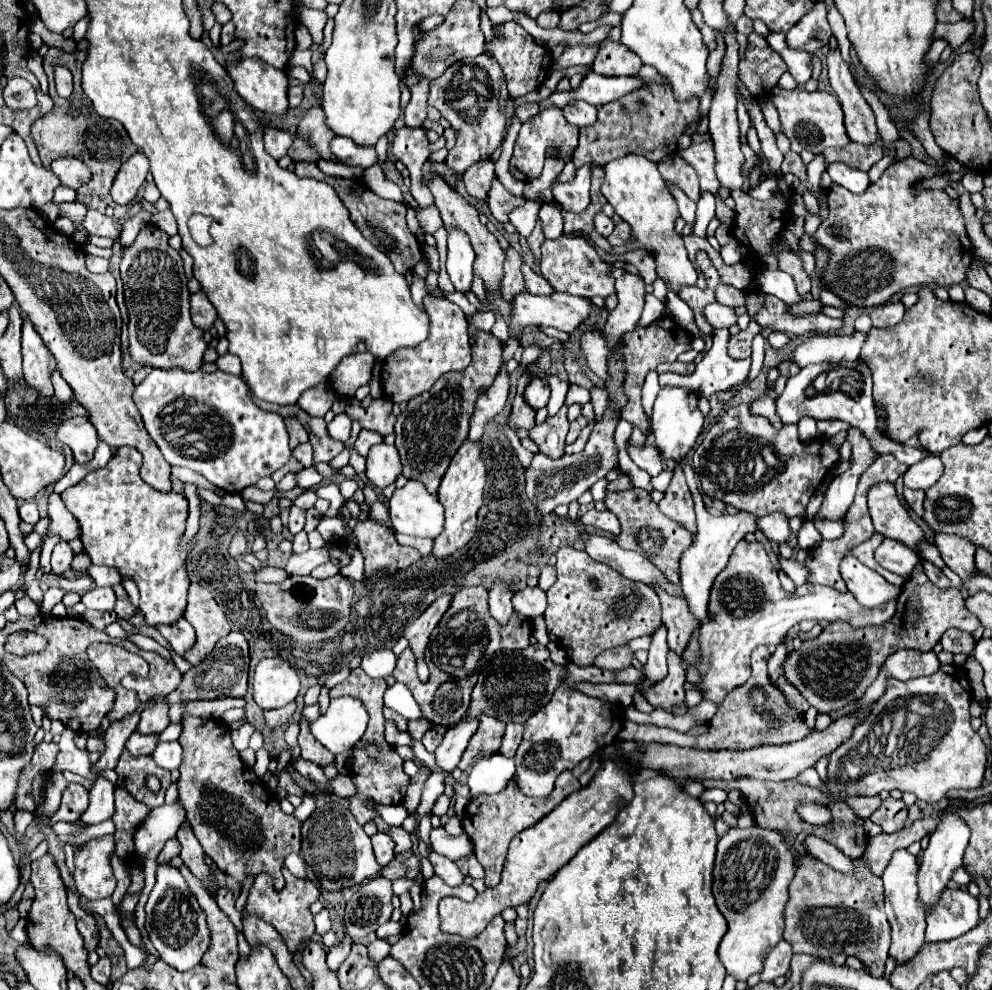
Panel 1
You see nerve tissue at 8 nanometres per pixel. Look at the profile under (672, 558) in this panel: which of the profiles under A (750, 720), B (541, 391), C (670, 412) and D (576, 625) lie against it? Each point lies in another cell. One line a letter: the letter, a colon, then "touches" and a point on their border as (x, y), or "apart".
A: apart
B: apart
C: apart
D: apart

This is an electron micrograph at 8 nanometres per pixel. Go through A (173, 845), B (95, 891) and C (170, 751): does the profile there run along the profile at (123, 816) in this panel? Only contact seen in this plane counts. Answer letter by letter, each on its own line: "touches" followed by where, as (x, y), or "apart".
A: apart
B: touches (114, 843)
C: apart

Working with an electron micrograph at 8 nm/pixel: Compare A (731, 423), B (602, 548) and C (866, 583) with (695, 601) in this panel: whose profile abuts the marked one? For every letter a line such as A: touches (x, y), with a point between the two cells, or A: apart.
A: touches (698, 477)
B: touches (682, 589)
C: apart

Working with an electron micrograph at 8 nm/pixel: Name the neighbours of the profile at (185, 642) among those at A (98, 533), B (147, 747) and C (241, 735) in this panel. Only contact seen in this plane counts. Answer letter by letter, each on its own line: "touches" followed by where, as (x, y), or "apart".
A: touches (170, 624)
B: apart
C: apart

